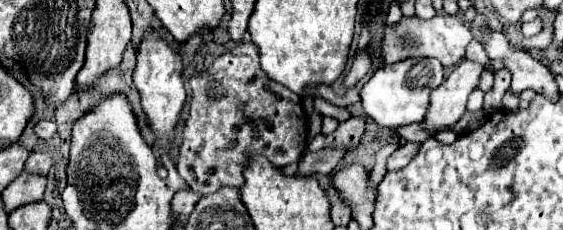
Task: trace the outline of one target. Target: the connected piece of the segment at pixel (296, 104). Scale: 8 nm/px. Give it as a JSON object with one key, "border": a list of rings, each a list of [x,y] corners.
{"border":[[[243,42],[235,46],[231,52],[219,56],[205,72],[193,76],[189,84],[193,90],[193,98],[189,104],[189,118],[185,120],[185,128],[183,128],[177,172],[197,194],[207,196],[223,186],[235,186],[235,188],[241,186],[243,166],[253,152],[267,156],[267,160],[277,168],[295,162],[305,152],[307,116],[301,98],[291,90],[287,90],[285,86],[271,82],[263,74],[259,66],[259,48],[253,42]]]}

